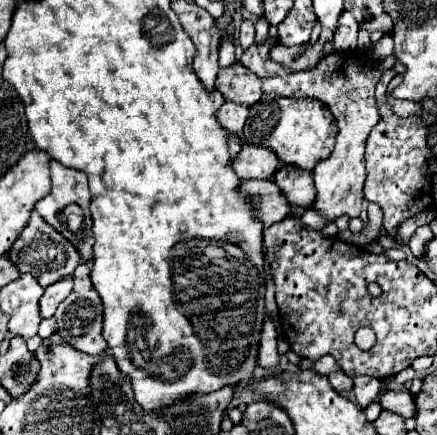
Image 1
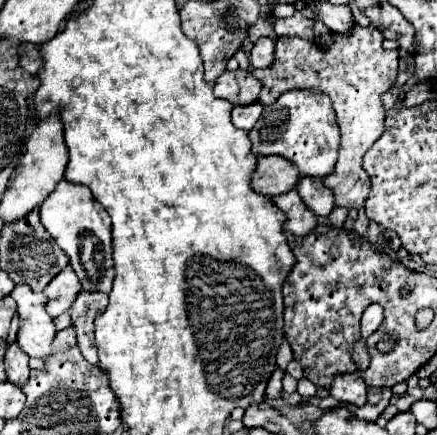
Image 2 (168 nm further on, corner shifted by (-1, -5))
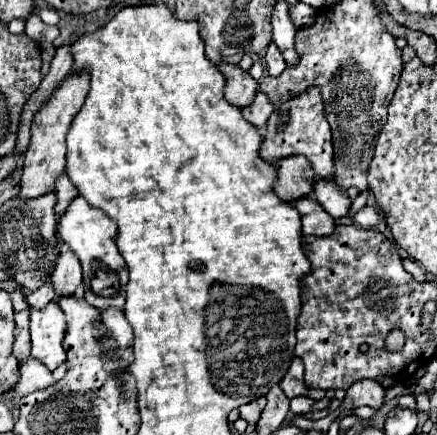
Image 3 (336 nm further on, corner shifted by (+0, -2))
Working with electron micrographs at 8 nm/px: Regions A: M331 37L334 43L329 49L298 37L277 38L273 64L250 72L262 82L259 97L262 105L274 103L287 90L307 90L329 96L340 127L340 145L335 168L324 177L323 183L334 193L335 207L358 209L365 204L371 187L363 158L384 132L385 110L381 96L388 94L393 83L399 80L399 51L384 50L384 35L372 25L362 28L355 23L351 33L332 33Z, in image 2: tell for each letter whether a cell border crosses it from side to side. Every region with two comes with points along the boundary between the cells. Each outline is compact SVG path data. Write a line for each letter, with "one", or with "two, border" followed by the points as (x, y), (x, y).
A: one

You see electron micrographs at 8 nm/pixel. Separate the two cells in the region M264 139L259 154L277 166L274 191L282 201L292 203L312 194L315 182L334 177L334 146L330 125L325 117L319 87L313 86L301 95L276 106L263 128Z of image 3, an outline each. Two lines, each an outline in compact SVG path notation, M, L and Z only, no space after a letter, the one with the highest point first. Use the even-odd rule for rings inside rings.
M313 86L301 95L289 98L289 101L276 106L262 131L264 139L259 154L263 160L274 164L285 157L301 155L309 159L313 172L319 179L334 177L332 132L325 117L324 102L319 87Z
M296 155L276 161L277 180L274 191L282 201L292 203L312 194L315 182L319 180L313 172L307 157Z

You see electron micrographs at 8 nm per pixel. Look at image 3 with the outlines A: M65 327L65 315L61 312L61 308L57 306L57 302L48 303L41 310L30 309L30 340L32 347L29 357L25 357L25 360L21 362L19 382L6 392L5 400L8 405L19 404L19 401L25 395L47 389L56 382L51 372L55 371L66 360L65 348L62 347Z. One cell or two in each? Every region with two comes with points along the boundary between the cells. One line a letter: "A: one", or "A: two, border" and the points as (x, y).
A: two, border (30, 355), (34, 356), (51, 371)

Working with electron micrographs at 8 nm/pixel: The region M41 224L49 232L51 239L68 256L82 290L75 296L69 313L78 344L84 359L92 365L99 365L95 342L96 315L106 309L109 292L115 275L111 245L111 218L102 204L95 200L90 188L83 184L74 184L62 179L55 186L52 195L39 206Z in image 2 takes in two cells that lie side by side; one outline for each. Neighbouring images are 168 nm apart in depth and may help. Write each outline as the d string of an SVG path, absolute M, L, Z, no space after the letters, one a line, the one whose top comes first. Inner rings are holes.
M62 179L52 195L39 206L41 224L51 239L68 256L83 290L105 292L109 295L115 275L111 245L111 218L102 204L95 200L90 188Z
M80 290L75 296L69 313L78 344L84 359L92 365L99 365L98 351L95 342L96 315L106 309L109 295L105 292Z

